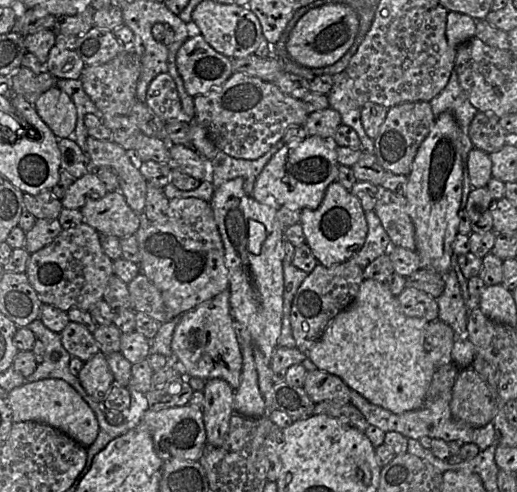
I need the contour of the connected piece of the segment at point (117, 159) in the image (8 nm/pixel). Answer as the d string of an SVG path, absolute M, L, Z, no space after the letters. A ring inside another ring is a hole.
M90 137L87 152L98 167L113 168L116 171L123 197L144 219L148 179L137 158L137 146L125 147L110 137Z

